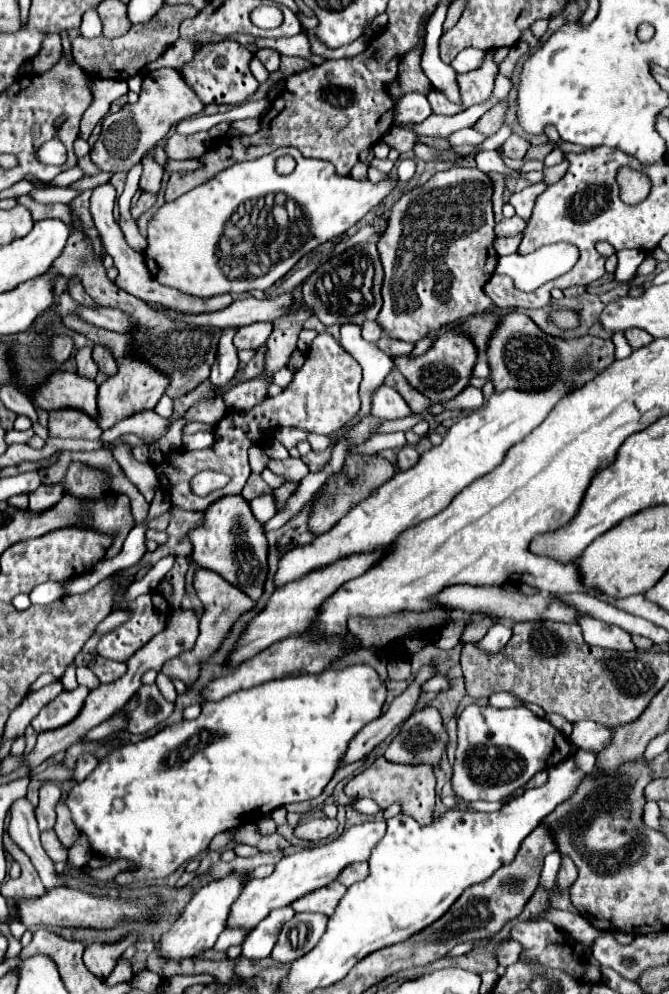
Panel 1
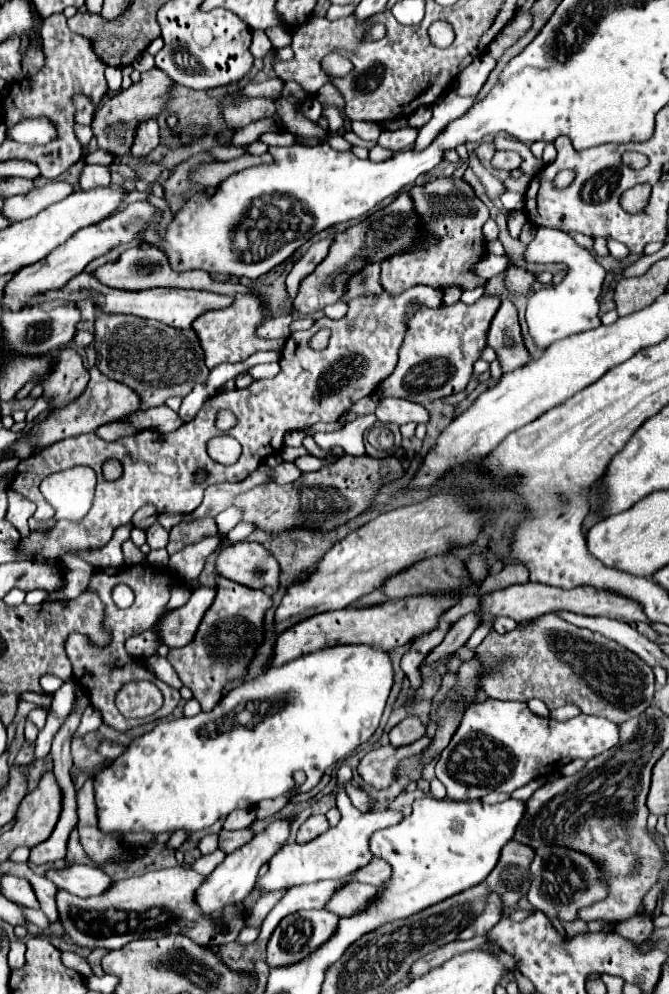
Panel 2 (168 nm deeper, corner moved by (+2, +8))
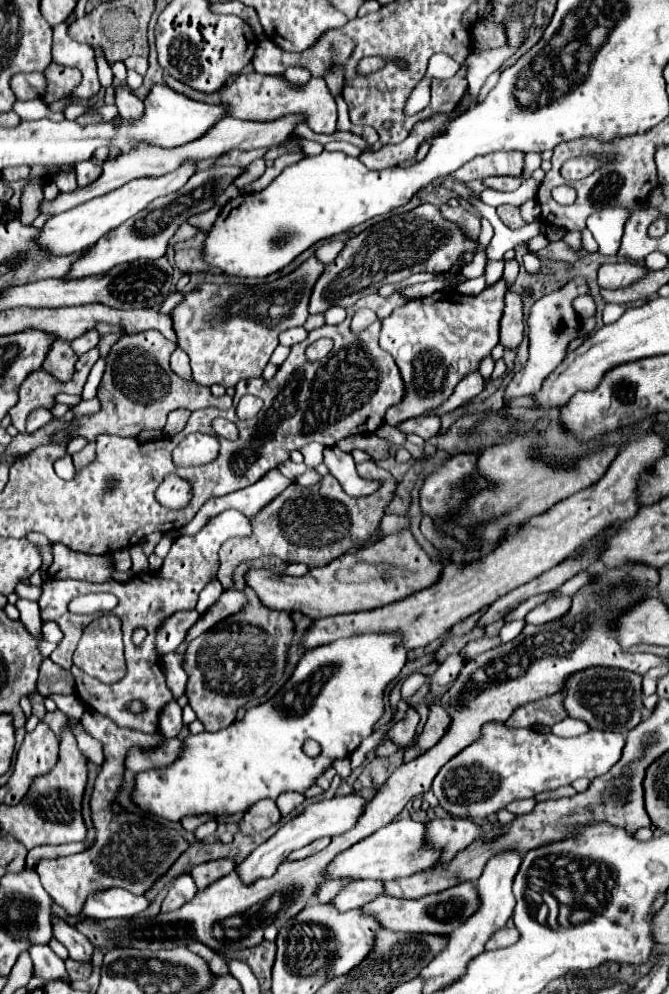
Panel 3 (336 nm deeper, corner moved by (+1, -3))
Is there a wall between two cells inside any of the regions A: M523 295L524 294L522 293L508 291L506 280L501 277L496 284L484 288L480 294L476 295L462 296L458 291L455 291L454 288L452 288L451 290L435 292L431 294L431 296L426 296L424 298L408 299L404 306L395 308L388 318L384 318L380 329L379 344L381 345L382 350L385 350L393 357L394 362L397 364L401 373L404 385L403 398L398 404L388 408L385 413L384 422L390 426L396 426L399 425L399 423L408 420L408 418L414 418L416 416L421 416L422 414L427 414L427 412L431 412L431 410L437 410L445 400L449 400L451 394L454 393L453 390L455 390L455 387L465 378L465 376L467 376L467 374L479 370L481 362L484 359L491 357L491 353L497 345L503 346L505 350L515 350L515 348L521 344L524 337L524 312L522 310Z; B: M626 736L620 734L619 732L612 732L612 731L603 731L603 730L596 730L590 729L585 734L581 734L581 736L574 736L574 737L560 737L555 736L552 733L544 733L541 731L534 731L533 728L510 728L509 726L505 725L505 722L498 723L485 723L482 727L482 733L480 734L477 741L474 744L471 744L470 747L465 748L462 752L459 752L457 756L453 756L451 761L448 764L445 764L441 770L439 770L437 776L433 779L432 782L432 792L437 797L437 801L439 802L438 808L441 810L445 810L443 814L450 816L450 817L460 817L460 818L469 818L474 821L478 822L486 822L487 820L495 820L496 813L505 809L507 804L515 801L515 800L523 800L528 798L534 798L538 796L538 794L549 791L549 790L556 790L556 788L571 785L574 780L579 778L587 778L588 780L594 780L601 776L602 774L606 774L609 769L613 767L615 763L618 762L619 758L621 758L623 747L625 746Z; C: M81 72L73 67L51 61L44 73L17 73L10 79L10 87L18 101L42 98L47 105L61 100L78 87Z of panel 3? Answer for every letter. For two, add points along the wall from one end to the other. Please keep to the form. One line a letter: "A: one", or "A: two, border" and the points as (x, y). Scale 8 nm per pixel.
A: two, border (507, 290), (503, 296), (498, 344)
B: one
C: two, border (44, 73), (45, 91), (43, 97)

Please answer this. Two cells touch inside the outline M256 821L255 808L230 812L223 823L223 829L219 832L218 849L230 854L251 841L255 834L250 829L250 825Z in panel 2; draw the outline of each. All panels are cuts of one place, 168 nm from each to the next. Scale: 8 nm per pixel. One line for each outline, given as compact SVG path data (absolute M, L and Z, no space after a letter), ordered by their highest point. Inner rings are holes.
M255 808L238 809L230 812L223 823L223 829L237 831L250 828L252 823L257 821Z
M250 828L240 829L237 831L227 831L222 829L219 832L218 849L224 851L226 854L244 846L248 841L251 841L255 834Z

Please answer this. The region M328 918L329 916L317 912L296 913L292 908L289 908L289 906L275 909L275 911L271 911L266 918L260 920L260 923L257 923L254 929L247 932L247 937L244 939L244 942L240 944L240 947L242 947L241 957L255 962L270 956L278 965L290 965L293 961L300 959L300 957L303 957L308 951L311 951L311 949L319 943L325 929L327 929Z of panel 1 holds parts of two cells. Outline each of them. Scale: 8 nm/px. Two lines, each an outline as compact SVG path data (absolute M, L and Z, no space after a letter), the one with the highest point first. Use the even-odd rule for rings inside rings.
M289 906L271 911L266 918L260 920L254 929L247 932L244 942L241 942L241 957L248 960L260 961L270 956L276 944L281 926L295 916L296 912Z
M297 912L281 926L270 958L278 965L290 965L311 951L322 938L329 916L317 912Z

